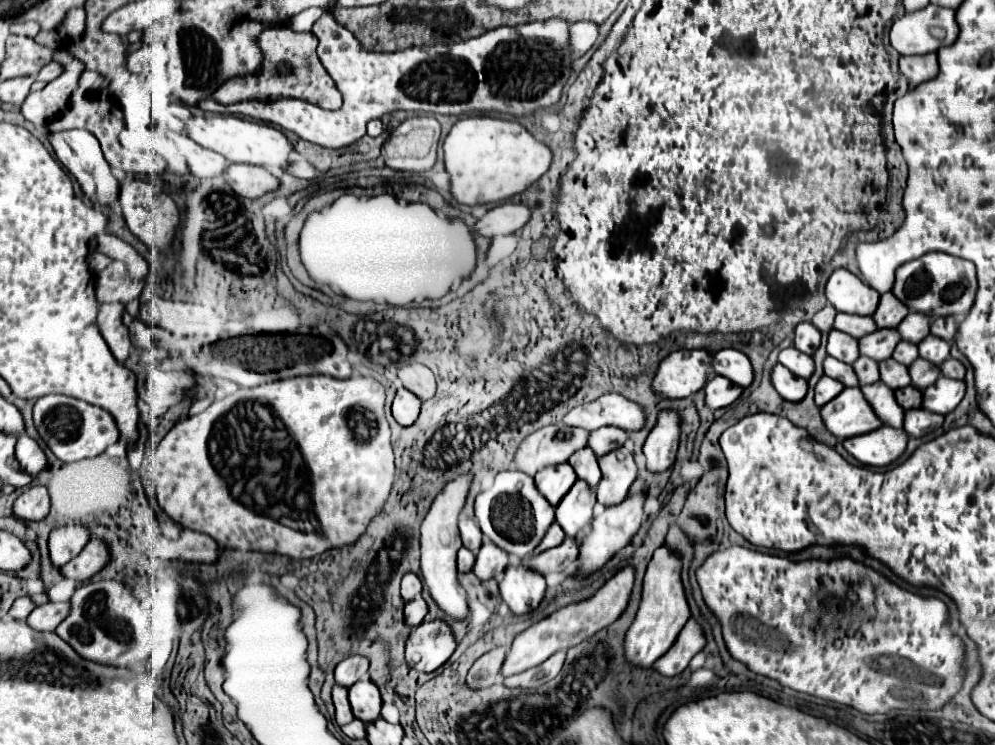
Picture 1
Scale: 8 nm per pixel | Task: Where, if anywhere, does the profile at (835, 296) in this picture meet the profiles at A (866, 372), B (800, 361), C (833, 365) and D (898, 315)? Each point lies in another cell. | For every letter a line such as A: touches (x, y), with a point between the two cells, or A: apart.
A: apart
B: apart
C: apart
D: touches (878, 304)

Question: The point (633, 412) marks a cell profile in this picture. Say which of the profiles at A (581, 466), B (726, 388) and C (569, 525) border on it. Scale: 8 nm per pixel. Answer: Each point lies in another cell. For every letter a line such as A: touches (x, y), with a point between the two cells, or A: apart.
A: apart
B: apart
C: apart

